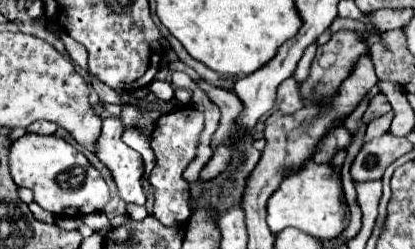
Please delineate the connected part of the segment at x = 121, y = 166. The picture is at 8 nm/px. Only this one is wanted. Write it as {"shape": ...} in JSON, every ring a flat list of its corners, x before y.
{"shape":[[103,119,103,131,97,139,97,157,111,171,117,185,117,195,125,203,145,205,145,193,141,187,143,157,121,141,123,125,119,119]]}

